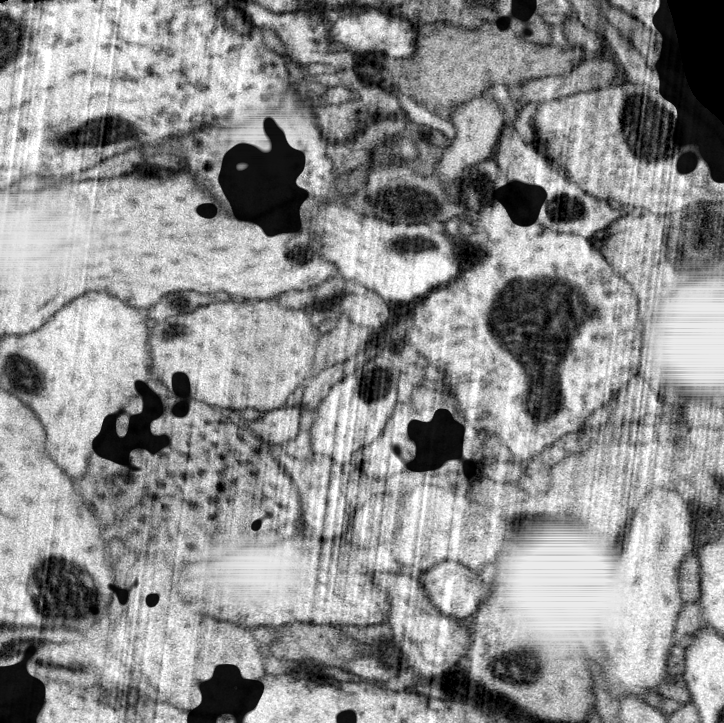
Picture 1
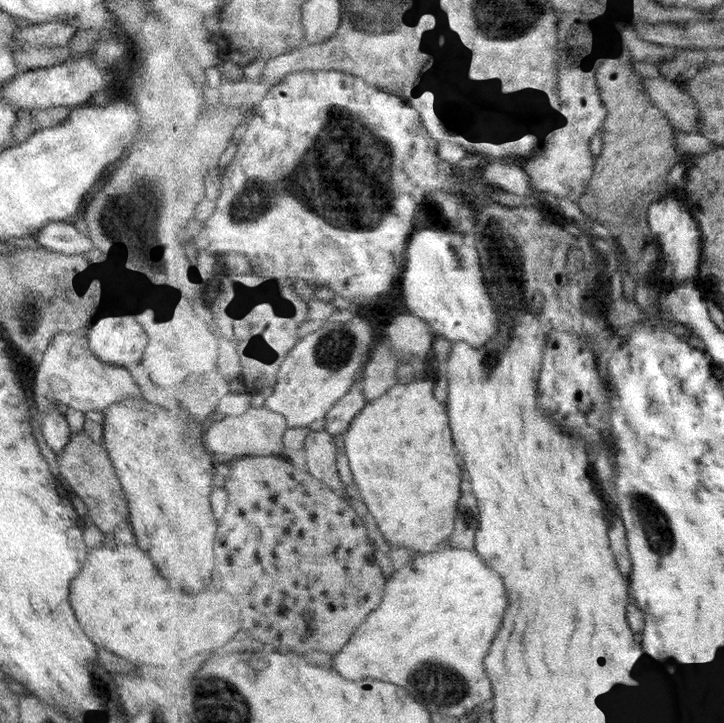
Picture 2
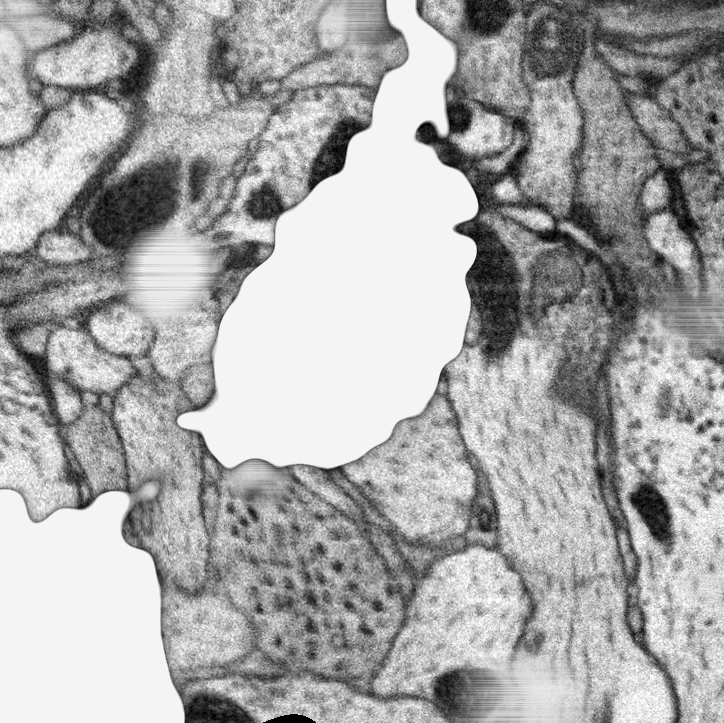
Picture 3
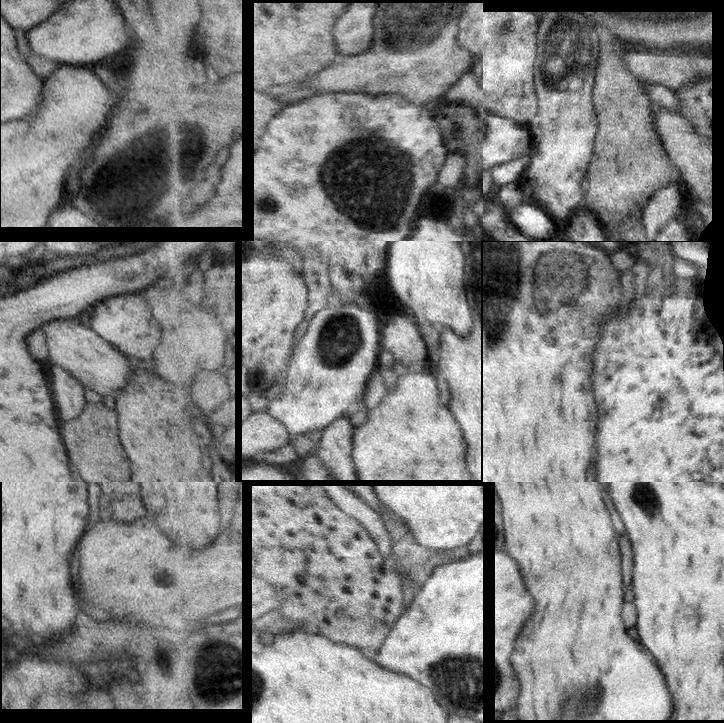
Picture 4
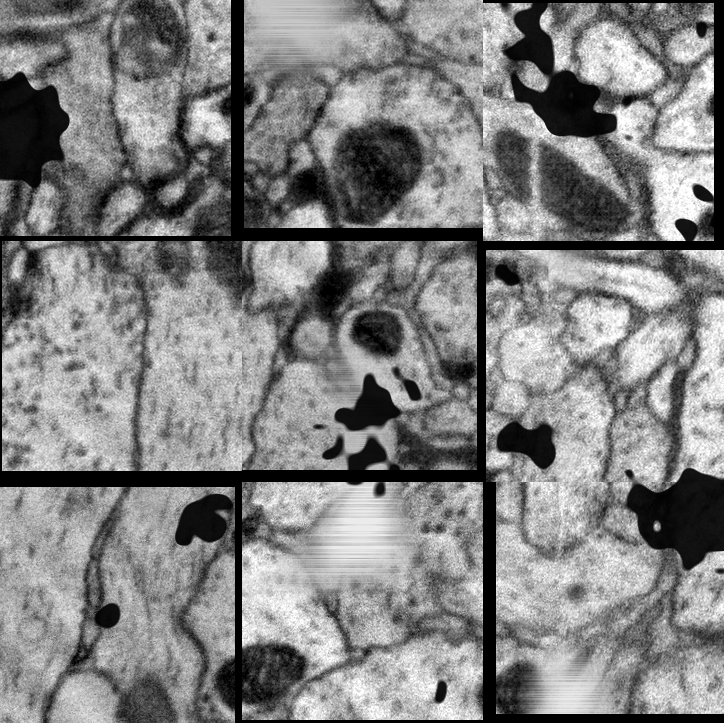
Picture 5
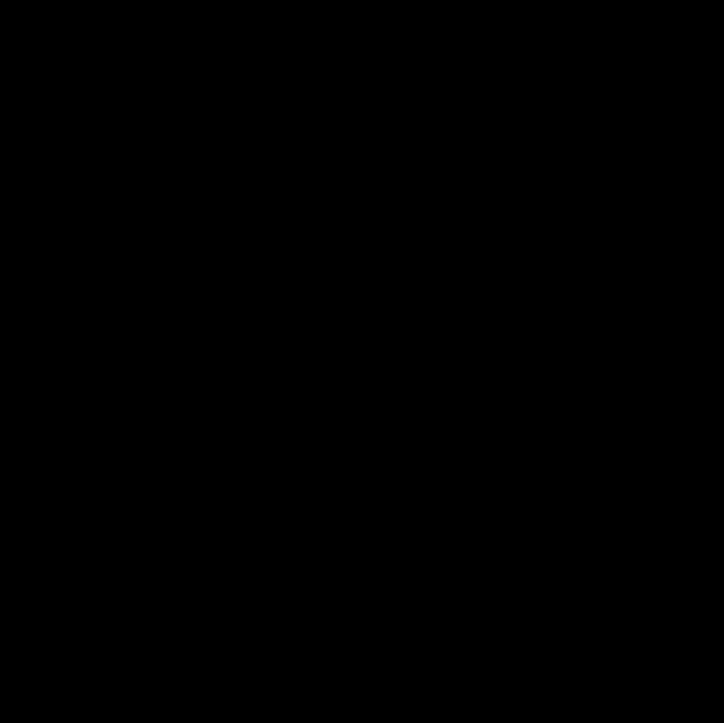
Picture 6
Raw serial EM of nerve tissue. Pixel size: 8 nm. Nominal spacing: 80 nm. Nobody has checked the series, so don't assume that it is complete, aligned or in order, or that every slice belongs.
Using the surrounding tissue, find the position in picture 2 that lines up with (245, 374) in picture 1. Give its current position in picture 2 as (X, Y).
(383, 467)

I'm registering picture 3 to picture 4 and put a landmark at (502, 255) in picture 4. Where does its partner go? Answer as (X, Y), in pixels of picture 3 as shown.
(497, 259)

